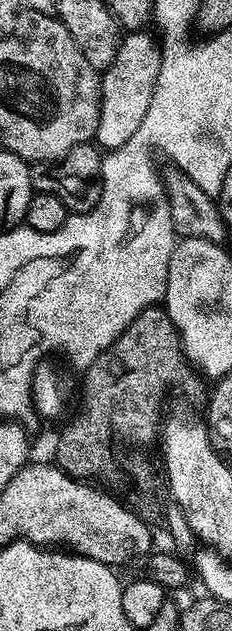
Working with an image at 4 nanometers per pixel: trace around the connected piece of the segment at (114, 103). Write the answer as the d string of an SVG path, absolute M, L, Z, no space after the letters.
M145 30L127 34L118 44L112 65L101 72L100 121L94 134L99 148L113 149L124 145L124 141L128 141L128 137L132 137L136 129L140 129L140 121L144 121L148 105L152 105L152 89L160 73L162 49L155 36L153 39L146 34Z

